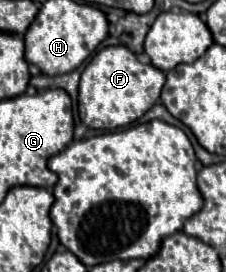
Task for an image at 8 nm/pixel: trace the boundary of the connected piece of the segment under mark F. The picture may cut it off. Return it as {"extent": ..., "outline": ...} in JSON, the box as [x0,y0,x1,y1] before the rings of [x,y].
{"extent":[79,45,165,131],"outline":[[[123,45],[105,47],[89,61],[79,81],[79,119],[91,129],[113,131],[131,125],[147,113],[157,101],[165,85],[165,73],[153,65],[137,61],[135,53]]]}

